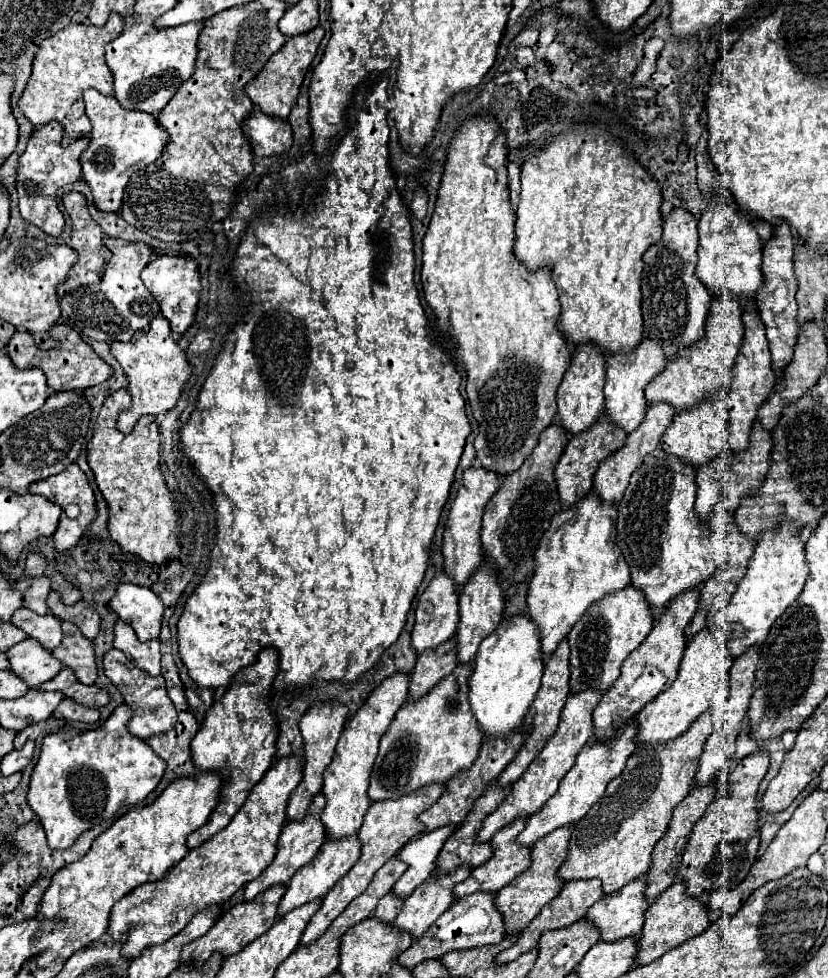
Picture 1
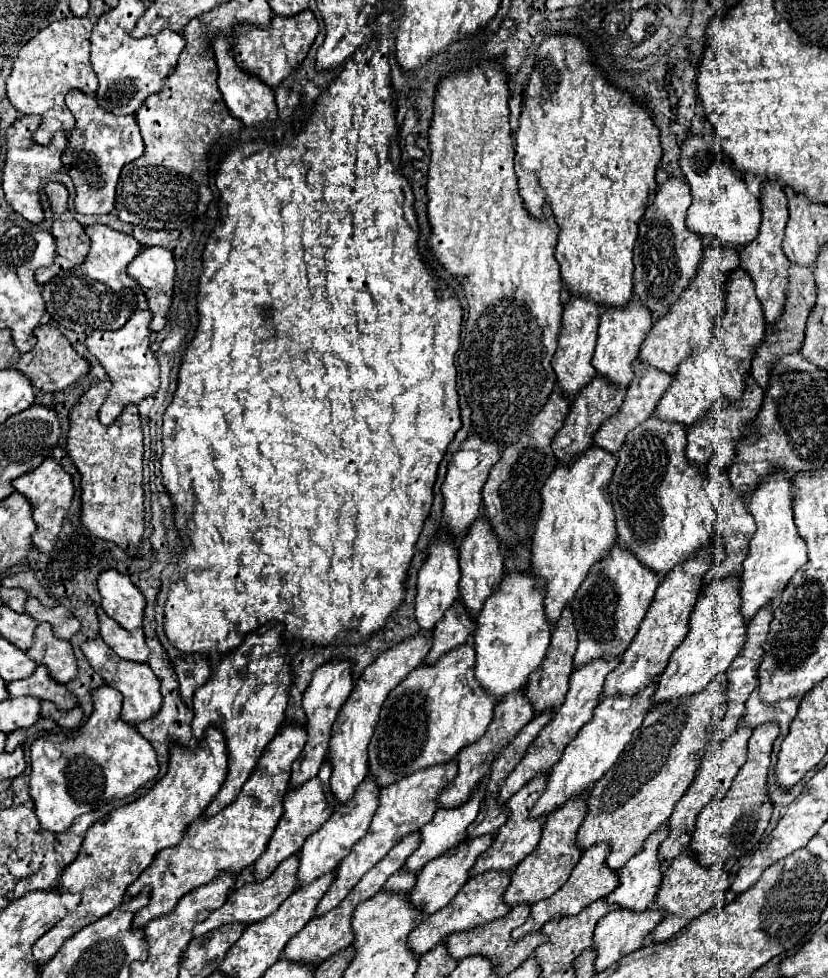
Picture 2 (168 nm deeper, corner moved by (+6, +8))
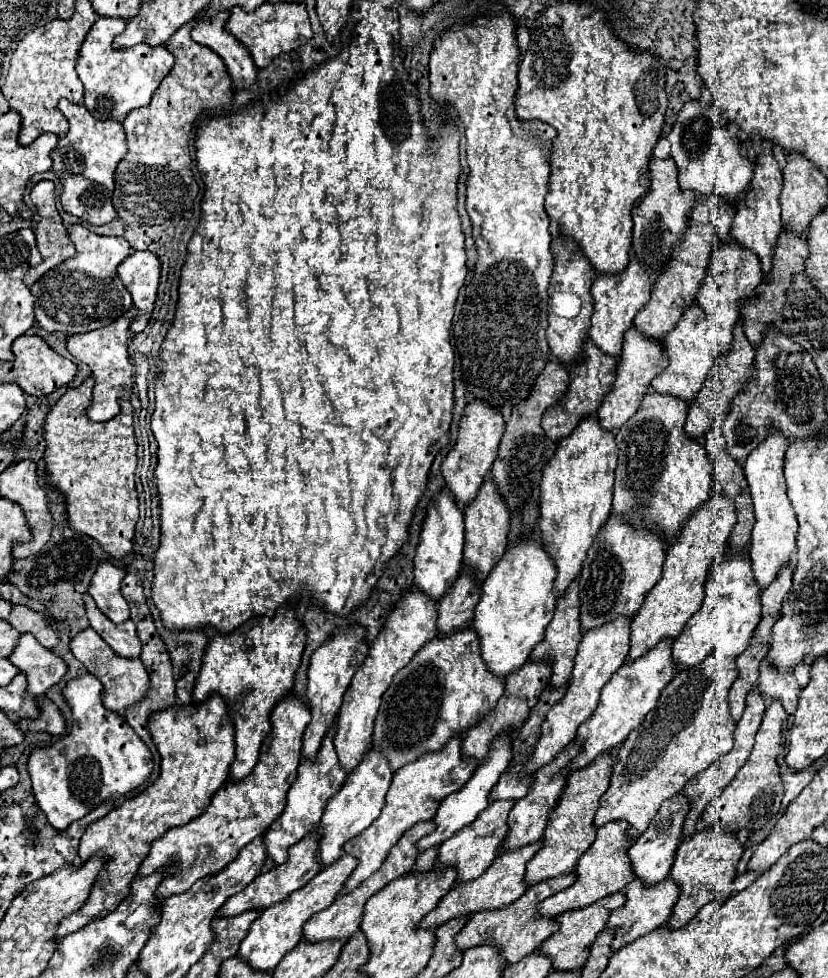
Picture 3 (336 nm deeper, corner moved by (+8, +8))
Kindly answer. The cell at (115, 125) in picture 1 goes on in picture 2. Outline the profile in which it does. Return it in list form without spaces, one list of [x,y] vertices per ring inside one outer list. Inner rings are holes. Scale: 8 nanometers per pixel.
[[[69,91],[65,97],[67,107],[75,115],[75,129],[69,133],[69,145],[63,153],[63,165],[71,175],[77,197],[75,209],[83,215],[111,213],[115,205],[115,187],[121,169],[143,155],[143,139],[139,135],[135,115],[111,115],[103,111],[93,95],[83,91]]]

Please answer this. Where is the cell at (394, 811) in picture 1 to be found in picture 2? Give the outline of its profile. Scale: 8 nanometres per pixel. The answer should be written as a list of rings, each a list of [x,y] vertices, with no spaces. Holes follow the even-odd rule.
[[[451,761],[451,763],[443,763],[443,767],[427,767],[427,771],[415,771],[415,775],[409,775],[407,779],[401,779],[399,783],[385,787],[379,793],[379,807],[373,815],[373,821],[369,825],[367,835],[351,849],[347,859],[343,859],[343,863],[337,867],[337,875],[329,887],[329,891],[323,895],[323,899],[315,907],[315,915],[321,917],[327,911],[331,911],[333,907],[337,907],[349,895],[349,891],[361,881],[361,877],[381,857],[385,857],[387,851],[393,849],[395,843],[399,843],[409,833],[417,833],[437,811],[435,797],[439,795],[439,791],[443,787],[447,787],[447,783],[451,783],[455,779],[455,775],[457,775],[457,763]]]

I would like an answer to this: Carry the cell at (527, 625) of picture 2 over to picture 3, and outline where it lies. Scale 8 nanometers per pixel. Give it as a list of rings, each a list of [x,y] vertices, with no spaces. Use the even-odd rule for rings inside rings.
[[[531,533],[509,547],[481,583],[481,601],[475,607],[473,629],[481,639],[483,661],[491,673],[507,677],[527,663],[529,653],[543,639],[557,601],[553,591],[555,575],[555,559],[545,551],[539,533]]]

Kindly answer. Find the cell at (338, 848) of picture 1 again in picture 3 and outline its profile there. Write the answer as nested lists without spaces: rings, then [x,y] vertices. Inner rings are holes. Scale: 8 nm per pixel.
[[[371,747],[363,755],[363,759],[355,767],[355,771],[349,773],[343,787],[333,795],[333,799],[329,799],[329,803],[325,807],[325,813],[317,827],[317,831],[321,835],[321,843],[319,843],[321,865],[331,865],[333,861],[337,861],[343,855],[343,843],[353,839],[361,831],[365,831],[379,817],[391,777],[393,777],[393,771],[389,771],[389,763],[385,763],[385,759],[381,759],[381,755],[377,755],[377,751],[373,751],[373,747]]]

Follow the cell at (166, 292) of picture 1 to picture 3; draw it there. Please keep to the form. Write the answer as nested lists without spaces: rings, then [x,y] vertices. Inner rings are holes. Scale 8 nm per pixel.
[[[135,251],[119,265],[117,273],[119,273],[119,279],[123,281],[123,285],[127,287],[127,291],[131,293],[133,305],[139,311],[131,319],[129,331],[141,333],[149,323],[149,315],[151,315],[155,299],[157,299],[161,261],[157,259],[155,253]]]

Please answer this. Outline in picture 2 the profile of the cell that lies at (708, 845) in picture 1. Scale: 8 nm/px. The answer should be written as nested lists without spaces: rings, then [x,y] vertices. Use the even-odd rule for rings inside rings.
[[[765,723],[757,727],[749,739],[749,751],[747,761],[739,769],[739,773],[733,779],[731,789],[721,797],[719,801],[709,801],[703,811],[697,817],[695,833],[691,837],[691,853],[695,855],[697,863],[703,867],[711,867],[719,861],[725,863],[725,867],[743,861],[749,857],[755,849],[755,845],[761,841],[761,835],[771,819],[771,801],[767,797],[765,781],[767,781],[767,769],[771,765],[771,747],[773,741],[779,735],[777,723]]]

